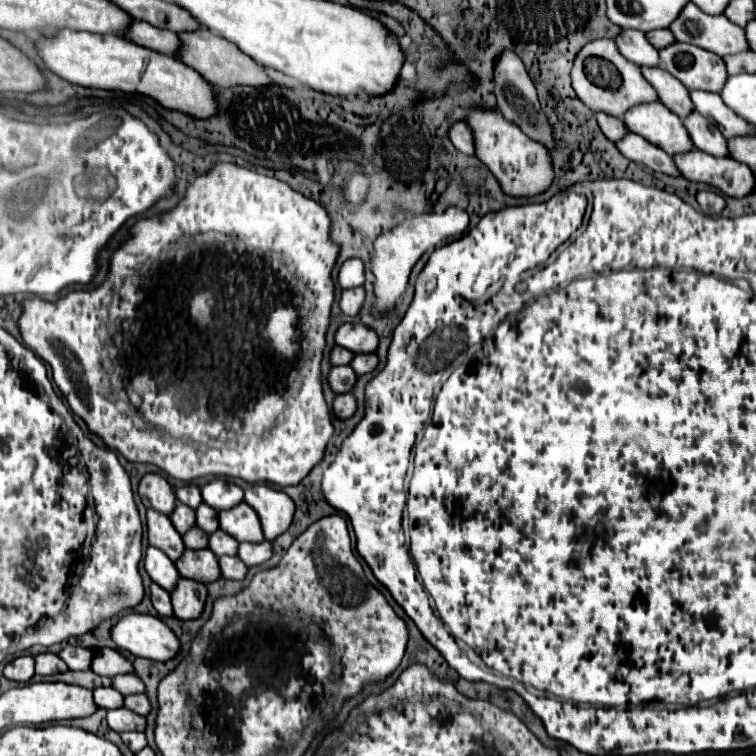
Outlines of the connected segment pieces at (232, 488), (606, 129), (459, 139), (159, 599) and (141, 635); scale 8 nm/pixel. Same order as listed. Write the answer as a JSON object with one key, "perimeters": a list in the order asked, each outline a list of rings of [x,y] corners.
{"perimeters":[[[[215,478],[201,488],[201,496],[203,496],[205,504],[209,504],[217,512],[221,512],[221,510],[229,510],[229,508],[237,506],[243,500],[243,490],[233,482]]],[[[597,112],[595,118],[597,118],[597,124],[599,124],[601,132],[611,142],[617,142],[619,138],[623,138],[627,134],[627,128],[625,128],[625,124],[623,124],[621,118],[615,118],[615,116],[609,116],[609,114],[603,114],[603,112]]],[[[455,122],[449,128],[449,138],[453,140],[453,146],[463,154],[473,154],[473,138],[471,130],[463,122]]],[[[151,582],[151,602],[153,608],[161,614],[161,616],[173,616],[173,608],[171,608],[171,596],[167,590],[163,590],[159,584]]],[[[129,612],[111,626],[109,634],[121,650],[149,660],[167,660],[179,650],[179,640],[171,628],[151,614]]]]}

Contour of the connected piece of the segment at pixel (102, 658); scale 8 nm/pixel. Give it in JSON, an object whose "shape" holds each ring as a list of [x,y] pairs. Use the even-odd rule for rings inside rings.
{"shape":[[[103,648],[95,652],[95,660],[91,662],[91,670],[99,676],[117,676],[125,672],[133,672],[131,662],[113,648]]]}

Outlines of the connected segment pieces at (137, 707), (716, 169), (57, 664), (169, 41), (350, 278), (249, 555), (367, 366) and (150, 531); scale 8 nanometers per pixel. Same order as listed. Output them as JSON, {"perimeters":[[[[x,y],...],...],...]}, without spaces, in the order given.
{"perimeters":[[[[145,694],[125,696],[125,704],[123,706],[129,708],[129,710],[133,710],[133,712],[137,712],[137,714],[141,714],[141,716],[147,716],[149,710],[151,710],[151,704],[149,704],[149,700],[147,700]]],[[[693,148],[689,152],[675,154],[673,160],[687,180],[711,184],[727,196],[747,196],[755,186],[755,174],[747,164],[737,162],[731,156],[717,158]]],[[[45,652],[45,654],[37,654],[33,658],[35,658],[35,674],[39,674],[39,676],[51,676],[51,674],[67,670],[67,664],[63,664],[63,660],[57,654]]],[[[131,20],[125,36],[127,36],[127,40],[131,40],[139,46],[151,48],[155,52],[161,52],[161,54],[175,54],[177,46],[179,46],[175,32],[155,28],[147,22],[141,22],[141,20]]],[[[349,258],[343,262],[341,270],[339,270],[339,286],[341,288],[355,288],[355,286],[363,286],[365,276],[363,276],[363,262],[359,258]]],[[[265,540],[265,542],[259,542],[259,544],[241,542],[237,556],[239,556],[247,566],[263,564],[265,560],[271,558],[271,542],[267,542],[267,540]]],[[[355,354],[353,360],[351,360],[351,368],[355,370],[357,376],[361,376],[361,374],[367,374],[367,372],[375,370],[377,362],[379,360],[377,360],[375,354]]],[[[153,508],[147,510],[147,538],[149,538],[151,546],[163,550],[173,562],[185,550],[181,534],[173,528],[169,516],[165,516]]]]}

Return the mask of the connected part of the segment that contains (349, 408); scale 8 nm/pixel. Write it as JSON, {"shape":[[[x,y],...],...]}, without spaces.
{"shape":[[[339,394],[339,396],[335,396],[335,400],[333,400],[333,414],[337,418],[341,418],[341,420],[351,418],[353,412],[355,412],[355,398],[353,398],[353,394]]]}

